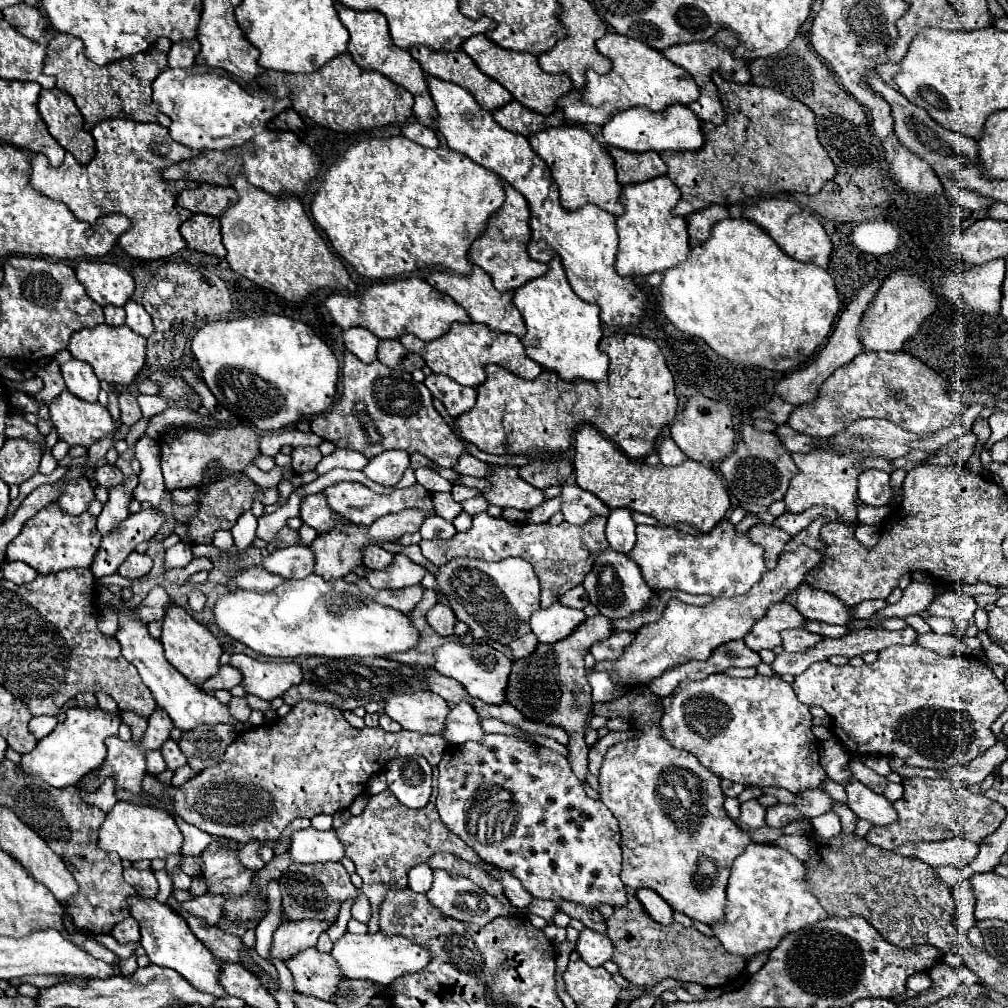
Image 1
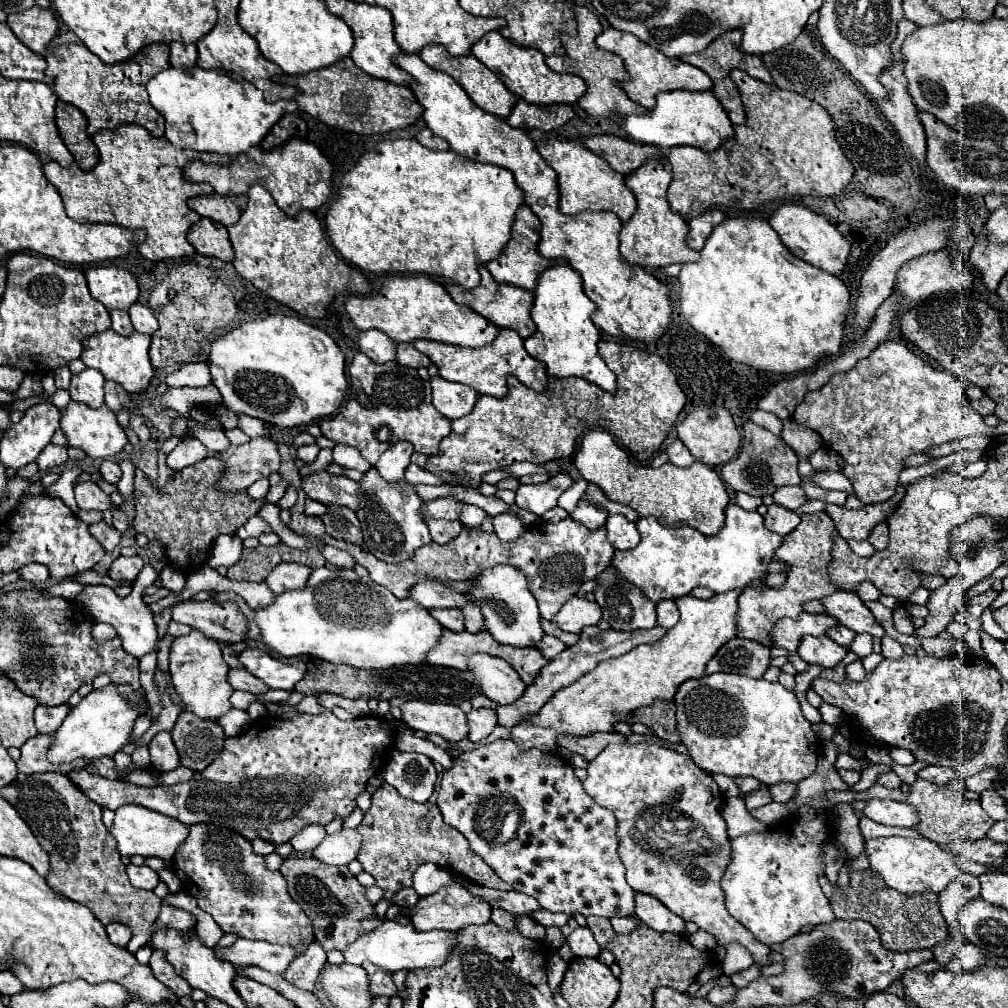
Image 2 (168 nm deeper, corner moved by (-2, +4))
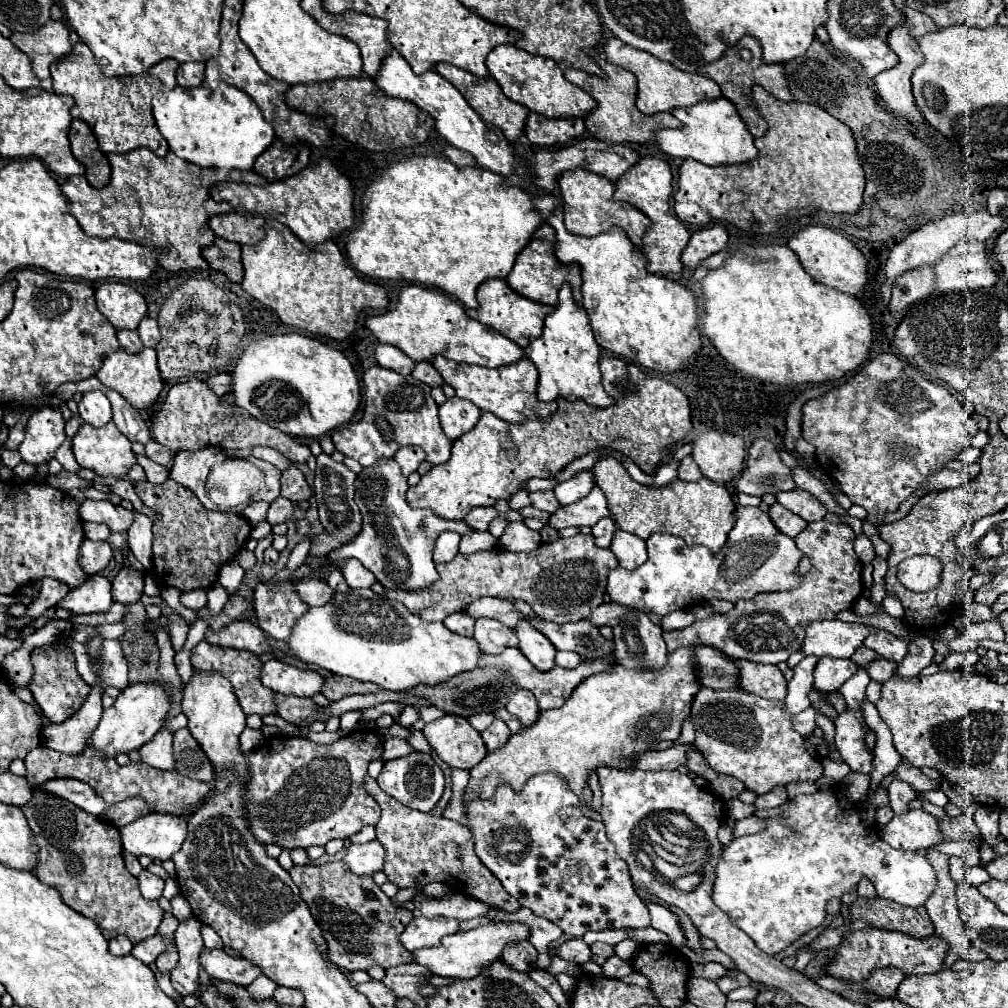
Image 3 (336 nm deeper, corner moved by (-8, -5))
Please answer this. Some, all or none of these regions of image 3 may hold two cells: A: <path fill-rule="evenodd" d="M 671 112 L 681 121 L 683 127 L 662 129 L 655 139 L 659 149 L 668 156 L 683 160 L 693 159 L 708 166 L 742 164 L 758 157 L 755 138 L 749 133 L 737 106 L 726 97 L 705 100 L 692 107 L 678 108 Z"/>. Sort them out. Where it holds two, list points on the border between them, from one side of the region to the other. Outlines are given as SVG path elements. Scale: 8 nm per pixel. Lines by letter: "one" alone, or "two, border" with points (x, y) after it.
A: one

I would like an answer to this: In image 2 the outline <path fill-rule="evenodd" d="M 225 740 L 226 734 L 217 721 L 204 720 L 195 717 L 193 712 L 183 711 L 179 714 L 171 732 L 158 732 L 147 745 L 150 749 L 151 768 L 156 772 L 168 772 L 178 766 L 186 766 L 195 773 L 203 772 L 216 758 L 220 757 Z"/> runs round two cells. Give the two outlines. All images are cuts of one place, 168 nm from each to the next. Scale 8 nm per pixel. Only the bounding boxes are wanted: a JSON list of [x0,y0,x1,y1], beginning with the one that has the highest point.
[[169,711,226,773],[147,731,181,772]]

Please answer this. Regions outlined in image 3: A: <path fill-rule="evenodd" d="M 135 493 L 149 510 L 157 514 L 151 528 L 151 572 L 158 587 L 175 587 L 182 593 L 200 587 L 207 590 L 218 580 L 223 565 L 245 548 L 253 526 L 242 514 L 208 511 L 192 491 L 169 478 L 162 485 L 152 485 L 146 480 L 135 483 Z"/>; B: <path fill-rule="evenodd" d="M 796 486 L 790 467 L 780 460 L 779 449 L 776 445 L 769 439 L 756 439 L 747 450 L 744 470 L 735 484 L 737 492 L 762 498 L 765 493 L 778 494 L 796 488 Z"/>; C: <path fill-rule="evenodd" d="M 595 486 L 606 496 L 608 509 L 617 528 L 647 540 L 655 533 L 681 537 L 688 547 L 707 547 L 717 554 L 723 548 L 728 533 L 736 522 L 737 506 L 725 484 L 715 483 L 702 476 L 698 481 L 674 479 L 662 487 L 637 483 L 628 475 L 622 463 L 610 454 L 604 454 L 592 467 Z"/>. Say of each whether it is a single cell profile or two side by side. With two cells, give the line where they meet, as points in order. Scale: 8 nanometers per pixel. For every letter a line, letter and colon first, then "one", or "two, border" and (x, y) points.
A: one
B: one
C: one

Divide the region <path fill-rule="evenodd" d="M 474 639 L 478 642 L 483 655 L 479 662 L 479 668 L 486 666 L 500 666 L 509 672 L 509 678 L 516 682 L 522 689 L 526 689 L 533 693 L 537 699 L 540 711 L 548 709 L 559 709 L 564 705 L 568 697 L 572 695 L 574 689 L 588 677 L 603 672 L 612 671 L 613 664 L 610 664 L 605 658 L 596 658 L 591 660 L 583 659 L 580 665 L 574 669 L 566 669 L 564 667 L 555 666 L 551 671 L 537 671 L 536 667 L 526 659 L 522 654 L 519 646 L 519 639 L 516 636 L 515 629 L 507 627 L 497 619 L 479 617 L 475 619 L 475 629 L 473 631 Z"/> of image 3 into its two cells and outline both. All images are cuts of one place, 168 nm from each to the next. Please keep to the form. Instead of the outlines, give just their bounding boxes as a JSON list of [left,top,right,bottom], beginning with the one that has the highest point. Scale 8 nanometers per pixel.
[[474,617,519,655],[479,648,613,712]]

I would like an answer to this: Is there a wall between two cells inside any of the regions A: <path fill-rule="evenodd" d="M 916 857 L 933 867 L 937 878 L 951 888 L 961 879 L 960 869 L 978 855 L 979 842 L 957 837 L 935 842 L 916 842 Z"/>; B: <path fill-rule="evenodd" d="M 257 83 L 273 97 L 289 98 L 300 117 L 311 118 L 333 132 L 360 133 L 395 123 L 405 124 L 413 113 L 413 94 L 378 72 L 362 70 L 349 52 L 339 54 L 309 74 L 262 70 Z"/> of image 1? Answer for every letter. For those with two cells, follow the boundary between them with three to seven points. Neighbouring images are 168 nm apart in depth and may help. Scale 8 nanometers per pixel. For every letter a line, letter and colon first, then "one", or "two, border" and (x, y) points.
A: two, border (933, 867), (951, 864), (959, 869)
B: one

